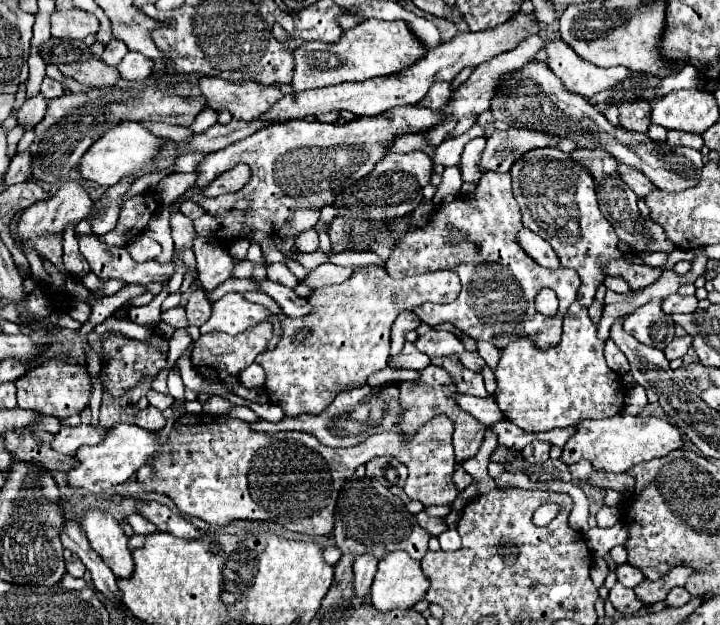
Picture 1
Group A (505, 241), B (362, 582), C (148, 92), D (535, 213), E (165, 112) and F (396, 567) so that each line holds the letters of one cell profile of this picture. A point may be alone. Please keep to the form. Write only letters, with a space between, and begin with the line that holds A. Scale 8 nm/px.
A
B
C E
D
F

